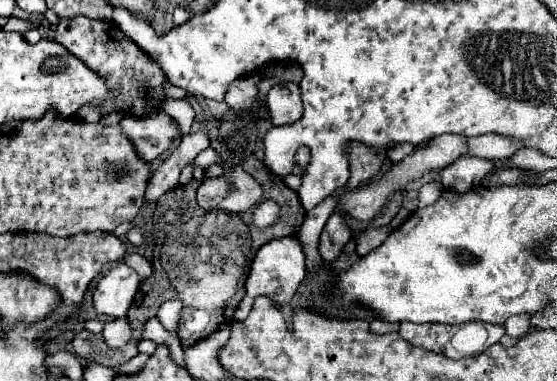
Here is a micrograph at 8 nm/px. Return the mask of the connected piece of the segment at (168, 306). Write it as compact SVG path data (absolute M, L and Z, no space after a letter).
M168 300L160 306L158 310L158 320L168 332L178 330L178 314L180 314L180 302L178 300Z

